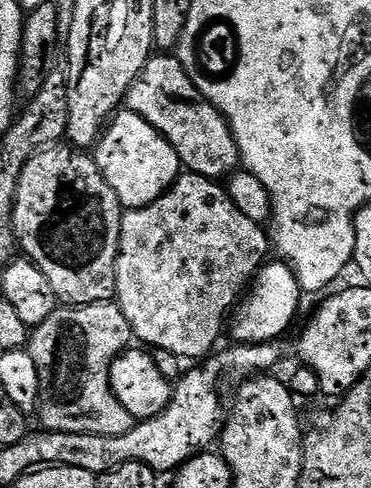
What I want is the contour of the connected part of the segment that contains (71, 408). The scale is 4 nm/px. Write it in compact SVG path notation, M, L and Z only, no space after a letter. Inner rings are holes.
M118 302L94 303L84 307L60 306L37 328L43 343L30 348L37 377L37 419L48 431L80 431L86 435L118 435L118 419L125 412L111 392L111 362L132 346L133 336Z

